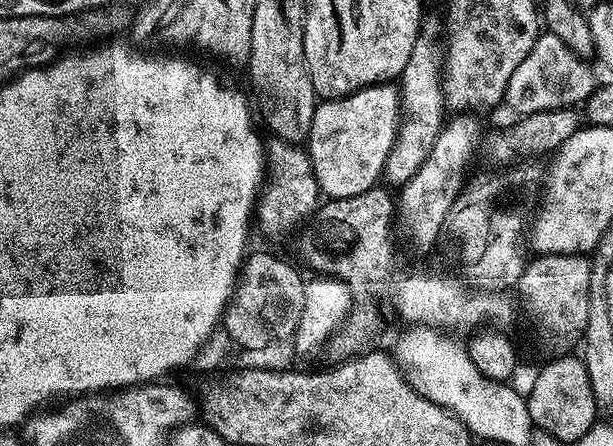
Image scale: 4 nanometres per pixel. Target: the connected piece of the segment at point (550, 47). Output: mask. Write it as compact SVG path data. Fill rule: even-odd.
M543 32L533 44L529 56L517 64L513 76L509 76L505 106L516 110L516 115L526 116L546 110L566 110L586 103L597 88L590 61L575 54L557 36Z

